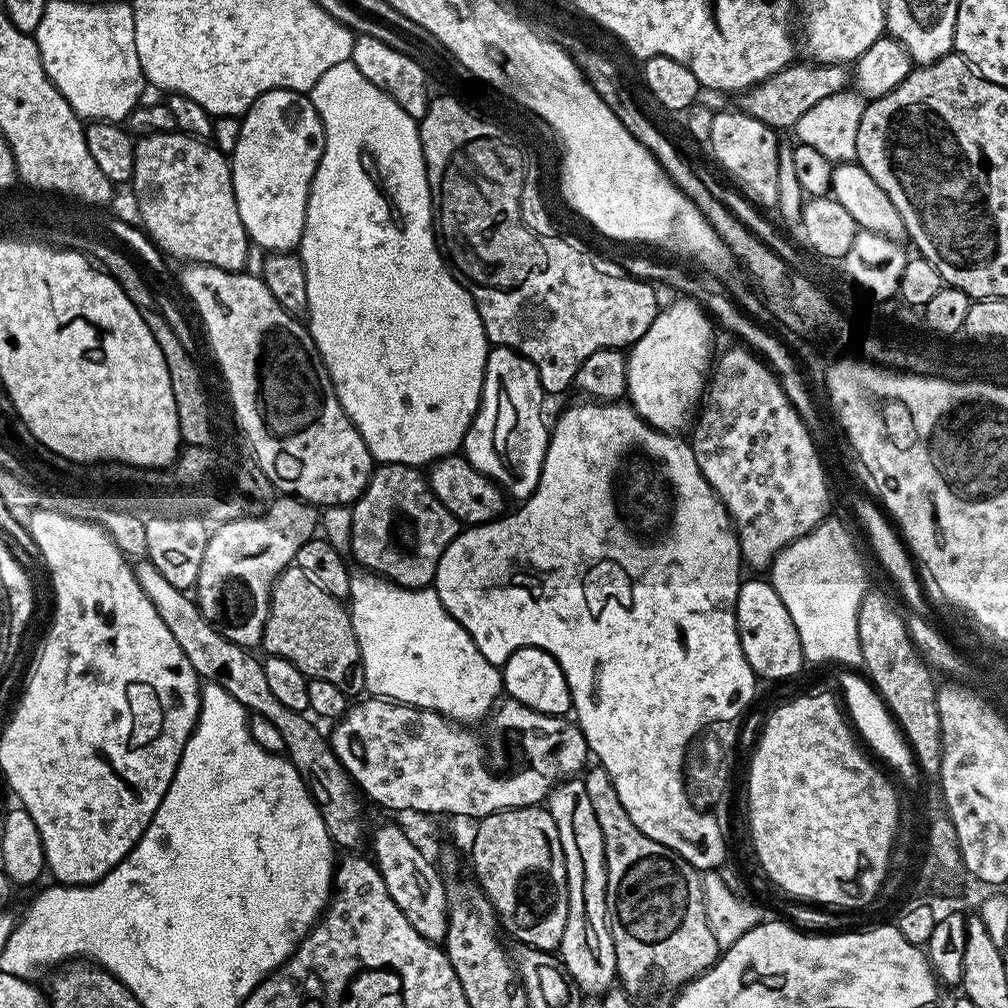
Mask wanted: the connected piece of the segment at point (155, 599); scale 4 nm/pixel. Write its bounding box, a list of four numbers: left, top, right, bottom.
[134,558,365,850]

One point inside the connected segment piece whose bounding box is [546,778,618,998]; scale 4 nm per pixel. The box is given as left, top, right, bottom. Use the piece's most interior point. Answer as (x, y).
(586, 953)

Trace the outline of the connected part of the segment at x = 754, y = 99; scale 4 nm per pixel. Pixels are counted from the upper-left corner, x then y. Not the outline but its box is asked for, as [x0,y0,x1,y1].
[739,62,850,130]

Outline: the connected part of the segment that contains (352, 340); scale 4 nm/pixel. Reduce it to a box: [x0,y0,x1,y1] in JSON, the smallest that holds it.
[298,60,490,466]

